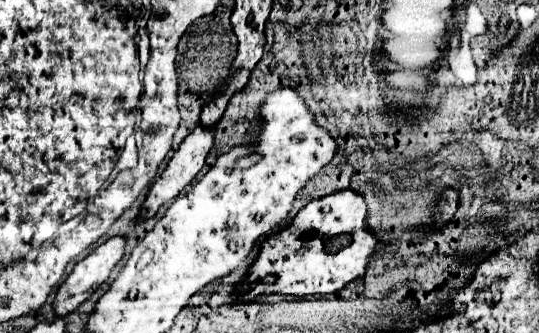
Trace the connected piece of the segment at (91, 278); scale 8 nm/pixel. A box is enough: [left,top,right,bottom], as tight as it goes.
[54,236,124,316]

